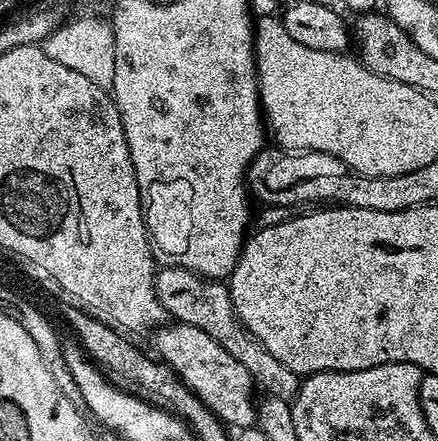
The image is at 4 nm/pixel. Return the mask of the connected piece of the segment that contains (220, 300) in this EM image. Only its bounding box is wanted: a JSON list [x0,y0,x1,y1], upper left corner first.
[155,266,303,403]

